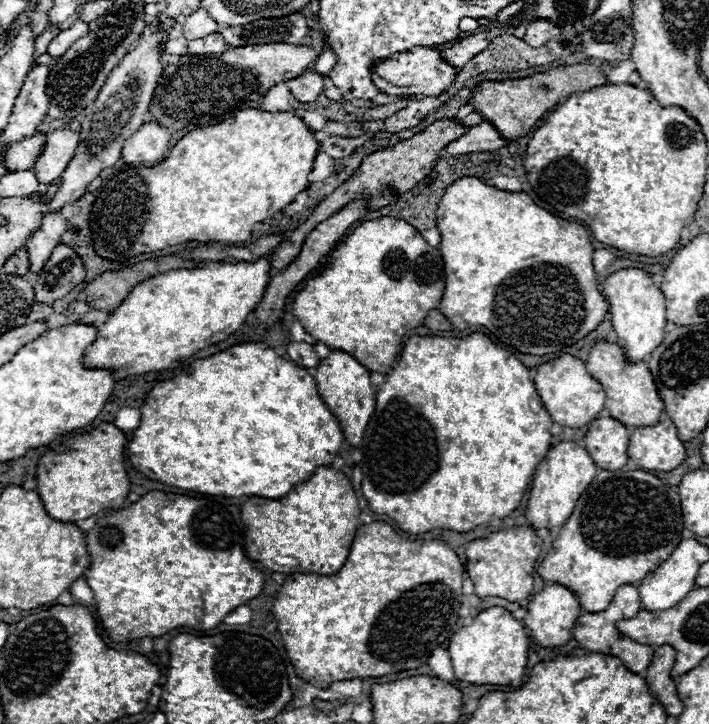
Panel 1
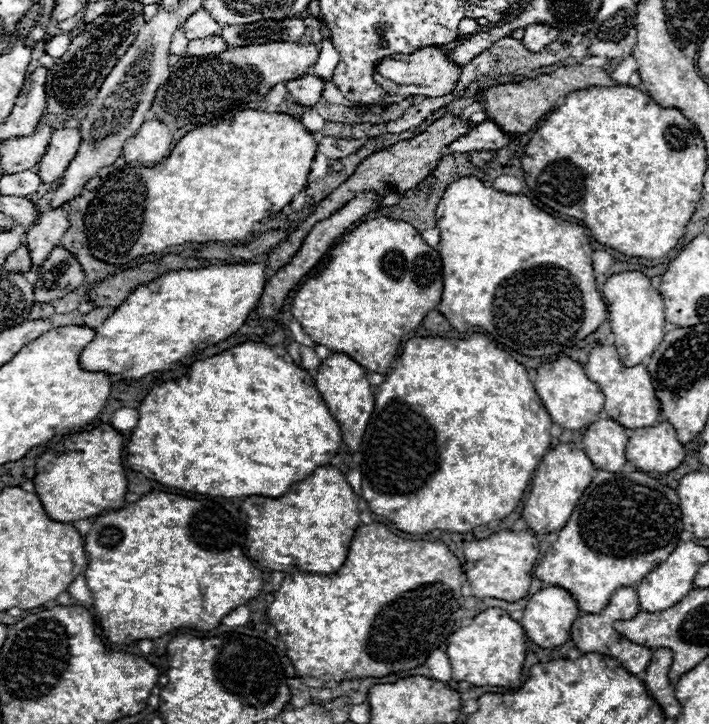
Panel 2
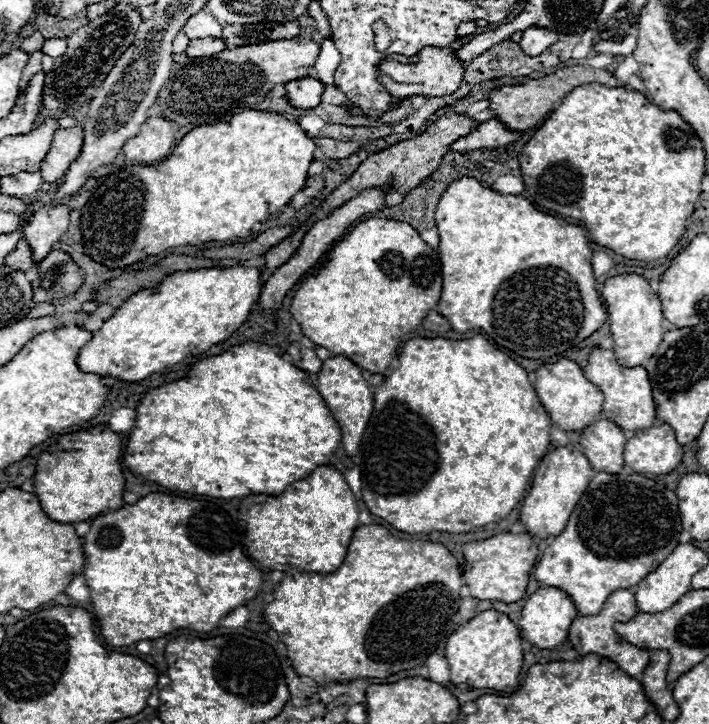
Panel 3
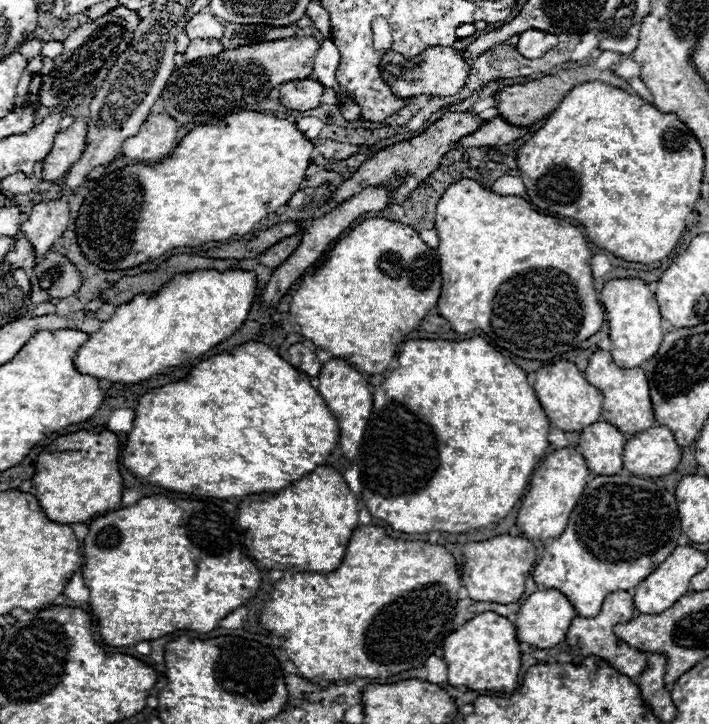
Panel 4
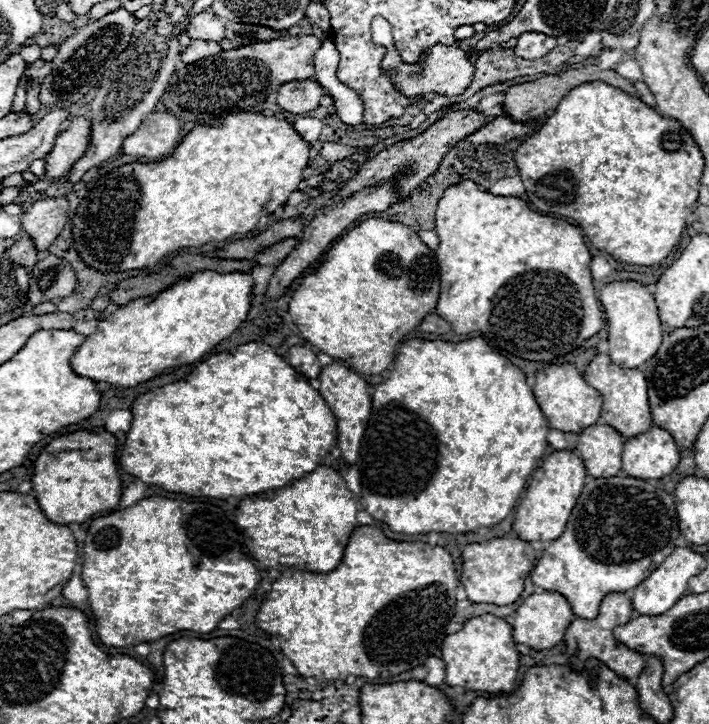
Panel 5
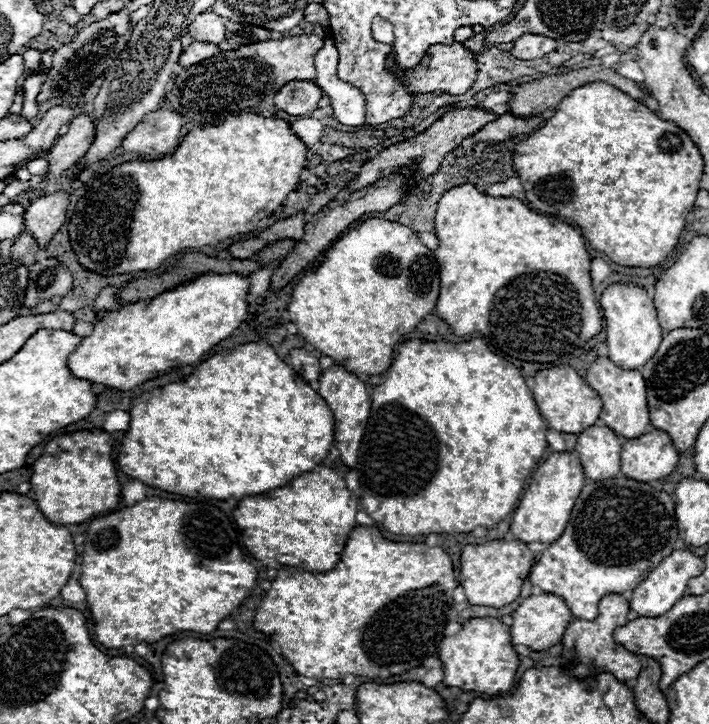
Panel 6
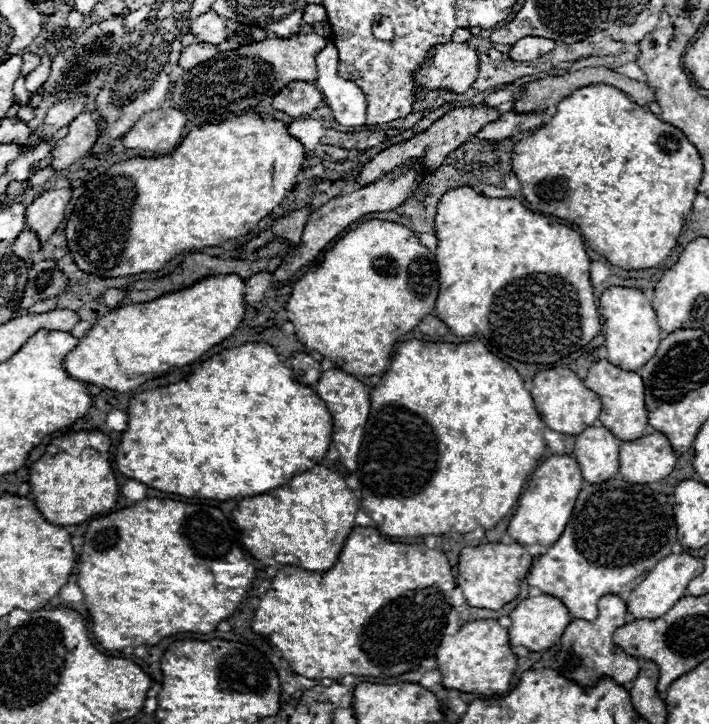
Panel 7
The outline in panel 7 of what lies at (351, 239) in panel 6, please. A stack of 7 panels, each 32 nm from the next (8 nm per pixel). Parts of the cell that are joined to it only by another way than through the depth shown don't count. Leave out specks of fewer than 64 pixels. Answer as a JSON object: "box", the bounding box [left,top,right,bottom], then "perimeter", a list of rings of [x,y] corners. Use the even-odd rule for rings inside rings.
{"box":[286,220,438,376],"perimeter":[[[368,220],[356,230],[344,234],[323,253],[315,268],[300,276],[294,283],[290,300],[286,302],[286,310],[288,320],[294,324],[298,342],[322,354],[348,374],[376,376],[388,368],[398,336],[416,328],[420,320],[434,310],[436,298],[438,266],[434,254],[422,246],[416,234],[406,226],[384,220]]]}

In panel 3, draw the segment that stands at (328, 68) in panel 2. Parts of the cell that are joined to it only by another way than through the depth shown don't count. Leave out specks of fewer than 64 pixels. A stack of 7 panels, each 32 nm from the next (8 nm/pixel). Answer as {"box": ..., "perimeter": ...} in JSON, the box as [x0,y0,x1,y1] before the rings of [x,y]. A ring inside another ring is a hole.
{"box":[314,38,340,84],"perimeter":[[[326,38],[320,44],[320,54],[318,54],[316,64],[314,64],[314,76],[322,84],[334,84],[334,72],[338,68],[338,62],[340,62],[340,54],[338,54],[336,46],[330,38]]]}

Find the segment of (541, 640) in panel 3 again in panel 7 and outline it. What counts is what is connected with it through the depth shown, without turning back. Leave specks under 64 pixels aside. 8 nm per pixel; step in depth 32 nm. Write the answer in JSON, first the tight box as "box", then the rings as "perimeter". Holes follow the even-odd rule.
{"box":[508,596,570,652],"perimeter":[[[530,596],[526,600],[522,600],[512,612],[510,612],[510,620],[512,626],[508,628],[508,636],[510,636],[510,646],[524,646],[528,650],[540,652],[550,648],[552,644],[556,644],[562,636],[562,632],[566,630],[566,626],[570,624],[570,614],[566,610],[566,606],[554,598],[554,596]]]}

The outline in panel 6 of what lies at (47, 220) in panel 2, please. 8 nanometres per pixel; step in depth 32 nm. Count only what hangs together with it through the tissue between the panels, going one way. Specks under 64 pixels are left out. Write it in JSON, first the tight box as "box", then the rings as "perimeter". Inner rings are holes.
{"box":[26,190,70,248],"perimeter":[[[58,190],[54,194],[46,194],[34,200],[26,208],[26,230],[38,240],[40,248],[44,248],[62,228],[66,220],[68,200],[70,194],[66,190]]]}

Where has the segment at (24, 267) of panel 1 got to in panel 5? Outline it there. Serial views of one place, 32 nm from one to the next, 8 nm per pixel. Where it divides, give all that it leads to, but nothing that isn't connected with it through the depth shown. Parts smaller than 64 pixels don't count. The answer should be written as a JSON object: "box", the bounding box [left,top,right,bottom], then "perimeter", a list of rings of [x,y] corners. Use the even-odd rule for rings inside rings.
{"box":[8,232,38,268],"perimeter":[[[20,232],[18,238],[16,238],[16,242],[8,250],[8,258],[14,260],[16,264],[26,266],[26,268],[32,268],[38,262],[38,256],[36,254],[38,254],[36,252],[36,246],[30,240],[30,236],[26,236],[26,232]]]}

